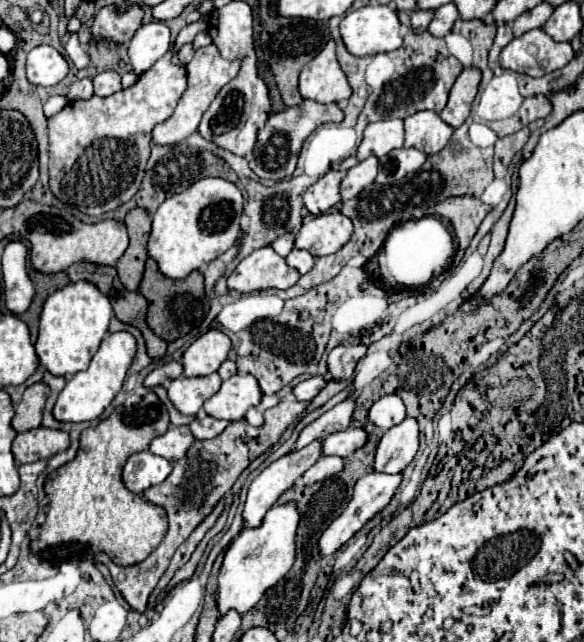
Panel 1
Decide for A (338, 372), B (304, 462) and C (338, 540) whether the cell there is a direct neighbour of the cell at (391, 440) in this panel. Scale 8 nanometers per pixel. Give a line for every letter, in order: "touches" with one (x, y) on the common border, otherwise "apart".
A: apart
B: apart
C: touches (386, 472)

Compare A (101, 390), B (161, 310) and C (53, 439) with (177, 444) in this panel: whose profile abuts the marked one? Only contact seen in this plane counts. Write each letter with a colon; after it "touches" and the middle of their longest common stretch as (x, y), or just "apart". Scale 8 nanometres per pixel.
A: apart
B: apart
C: apart

